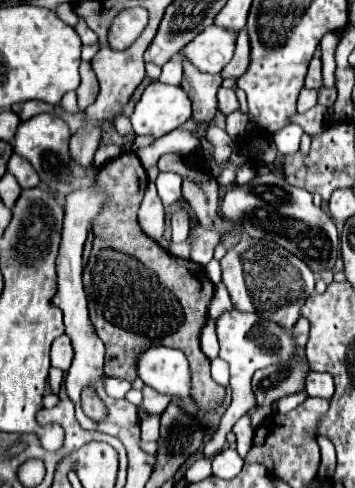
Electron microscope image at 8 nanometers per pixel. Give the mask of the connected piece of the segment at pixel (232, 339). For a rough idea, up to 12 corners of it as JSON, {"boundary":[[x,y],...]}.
{"boundary":[[233,308],[215,320],[233,402],[205,456],[253,406],[253,372],[297,356],[289,330]]}

